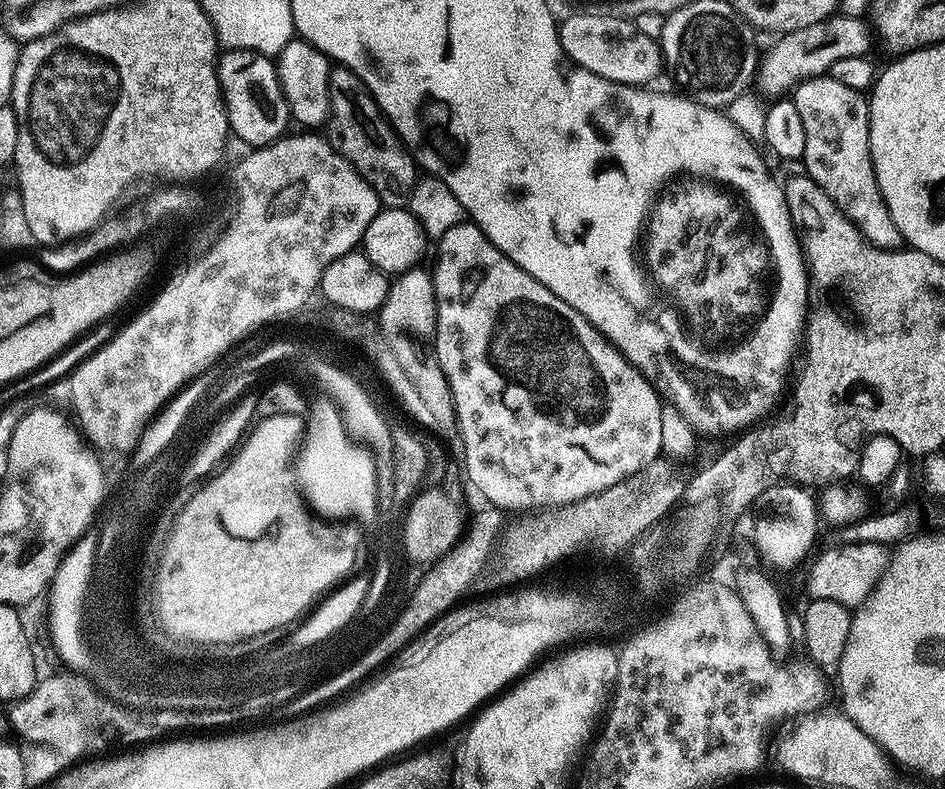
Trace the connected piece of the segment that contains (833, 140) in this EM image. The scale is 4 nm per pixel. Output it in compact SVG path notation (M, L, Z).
M813 76L796 84L790 96L794 106L798 106L798 114L802 118L802 127L806 130L806 150L802 157L803 171L828 197L840 207L858 226L862 235L879 248L899 248L902 237L898 226L894 226L894 218L890 218L890 210L882 198L882 190L878 186L878 178L874 174L874 162L870 154L870 122L868 121L868 100L865 93L850 90L850 86L842 86L831 76Z

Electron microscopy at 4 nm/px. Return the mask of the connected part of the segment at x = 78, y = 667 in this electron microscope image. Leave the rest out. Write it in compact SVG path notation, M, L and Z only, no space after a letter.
M88 530L84 533L63 557L48 587L48 597L50 596L48 606L50 638L59 658L64 661L66 667L74 671L71 672L74 674L86 672L90 668L90 657L88 657L87 648L84 648L83 639L79 637L79 627L82 596L84 596L89 576L93 575L96 541L95 531Z

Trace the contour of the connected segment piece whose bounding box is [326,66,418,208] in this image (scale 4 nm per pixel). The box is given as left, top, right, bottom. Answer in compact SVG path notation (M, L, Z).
M333 67L330 74L332 115L326 125L326 139L372 184L381 205L386 208L408 208L418 179L418 165L392 125L380 113L370 90L348 68Z

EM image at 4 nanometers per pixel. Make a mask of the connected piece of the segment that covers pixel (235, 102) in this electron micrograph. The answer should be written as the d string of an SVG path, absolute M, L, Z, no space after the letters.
M228 50L219 57L217 72L220 89L224 91L224 105L228 111L228 126L233 137L248 144L249 149L273 144L289 131L290 113L276 66L271 56L252 50Z

